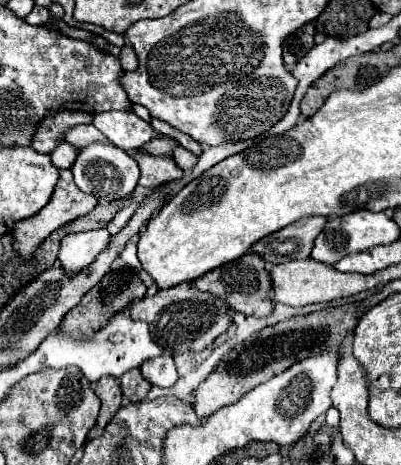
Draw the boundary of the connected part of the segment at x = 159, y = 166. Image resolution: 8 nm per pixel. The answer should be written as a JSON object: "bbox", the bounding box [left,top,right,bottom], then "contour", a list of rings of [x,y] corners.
{"bbox":[131,151,183,189],"contour":[[[133,151],[131,157],[137,161],[141,169],[139,185],[147,189],[157,189],[169,181],[181,179],[183,175],[183,171],[175,165],[171,157],[151,157],[151,153],[141,153],[141,151]]]}

